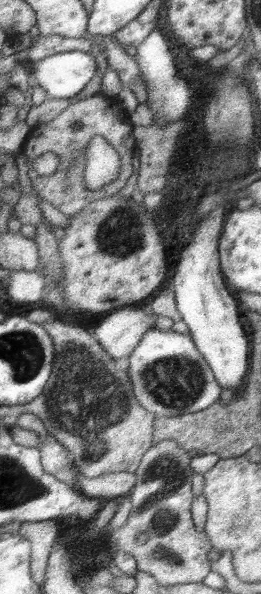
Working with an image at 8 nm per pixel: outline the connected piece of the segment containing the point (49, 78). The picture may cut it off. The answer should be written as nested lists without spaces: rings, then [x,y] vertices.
[[[59,52],[33,64],[31,74],[33,82],[49,92],[49,98],[73,100],[97,76],[97,64],[91,52]]]

